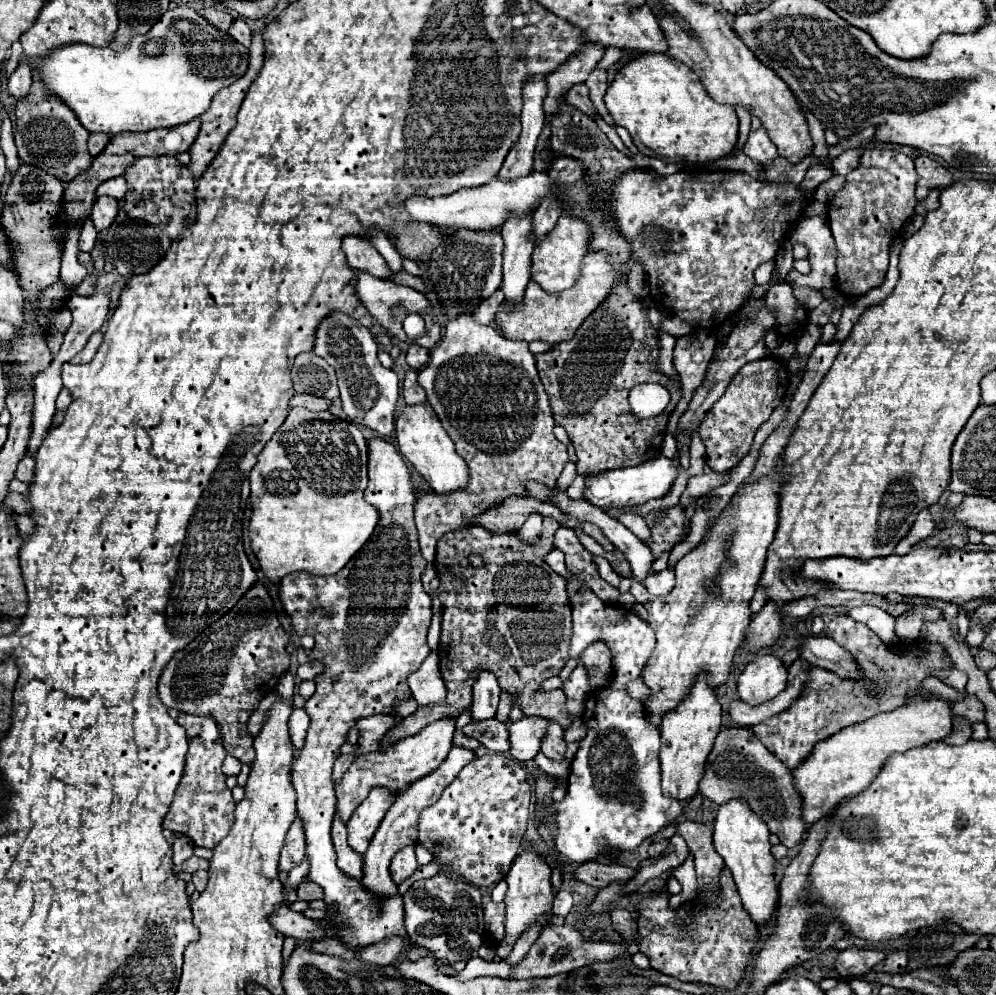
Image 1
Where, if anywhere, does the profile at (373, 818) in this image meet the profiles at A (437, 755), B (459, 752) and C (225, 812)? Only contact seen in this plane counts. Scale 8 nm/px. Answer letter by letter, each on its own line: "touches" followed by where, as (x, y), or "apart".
A: touches (367, 796)
B: touches (380, 823)
C: apart

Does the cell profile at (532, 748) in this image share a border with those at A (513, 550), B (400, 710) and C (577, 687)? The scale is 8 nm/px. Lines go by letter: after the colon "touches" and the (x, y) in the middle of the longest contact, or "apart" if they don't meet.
A: touches (536, 715)
B: apart
C: apart

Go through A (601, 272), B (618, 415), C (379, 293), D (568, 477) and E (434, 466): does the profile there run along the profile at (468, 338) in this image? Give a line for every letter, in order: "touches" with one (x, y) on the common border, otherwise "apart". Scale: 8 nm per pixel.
A: touches (508, 337)
B: touches (544, 389)
C: touches (436, 343)
D: touches (560, 473)
E: touches (455, 451)

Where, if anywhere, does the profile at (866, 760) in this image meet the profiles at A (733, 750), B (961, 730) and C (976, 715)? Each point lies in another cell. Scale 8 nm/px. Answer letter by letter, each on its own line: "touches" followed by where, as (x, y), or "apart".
A: touches (797, 798)
B: touches (951, 730)
C: touches (952, 707)

